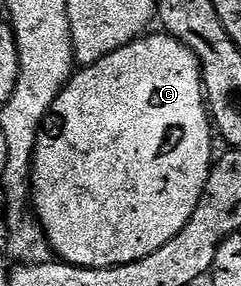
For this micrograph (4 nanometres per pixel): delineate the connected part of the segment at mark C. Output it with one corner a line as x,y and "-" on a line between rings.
164,31
156,32
138,37
136,41
119,47
119,51
111,51
111,55
99,59
99,63
78,68
49,108
49,113
43,119
40,131
37,132
33,170
29,176
31,208
47,235
49,246
66,265
102,269
147,259
147,255
152,255
155,251
159,251
159,247
171,243
171,239
175,239
175,235
179,235
179,231
187,227
191,215
201,202
201,196
205,193
209,171
215,164
215,152
213,153
215,130
211,124
209,106
205,104
201,68
195,54
182,41
175,40

